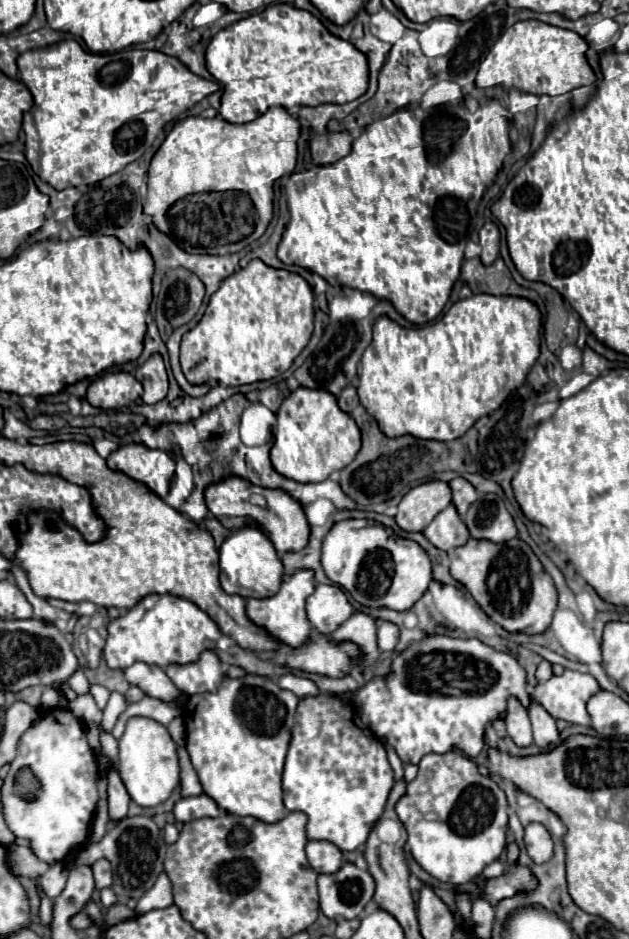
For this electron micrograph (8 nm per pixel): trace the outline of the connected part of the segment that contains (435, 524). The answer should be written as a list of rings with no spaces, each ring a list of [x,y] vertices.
[[[453,505],[445,507],[441,513],[435,515],[435,519],[423,529],[423,535],[443,551],[451,551],[469,539],[469,531],[463,523],[463,519],[457,515],[457,509]]]

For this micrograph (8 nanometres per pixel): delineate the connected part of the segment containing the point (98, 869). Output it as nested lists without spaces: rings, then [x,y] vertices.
[[[101,859],[99,863],[93,863],[93,877],[95,877],[95,887],[97,889],[105,889],[111,887],[111,865],[107,863],[107,859]]]

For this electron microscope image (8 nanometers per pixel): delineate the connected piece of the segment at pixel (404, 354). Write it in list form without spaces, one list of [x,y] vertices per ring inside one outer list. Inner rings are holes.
[[[471,295],[451,305],[437,321],[405,329],[389,317],[379,317],[373,325],[373,341],[365,349],[359,367],[361,405],[379,419],[385,435],[415,435],[421,439],[451,441],[461,437],[479,417],[499,409],[507,395],[521,387],[529,369],[539,357],[541,313],[525,297],[513,295]]]

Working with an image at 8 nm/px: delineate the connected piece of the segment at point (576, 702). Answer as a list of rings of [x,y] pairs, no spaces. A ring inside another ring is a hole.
[[[565,669],[563,675],[553,675],[549,681],[535,687],[533,697],[555,717],[577,725],[589,725],[585,703],[601,687],[595,677]]]

